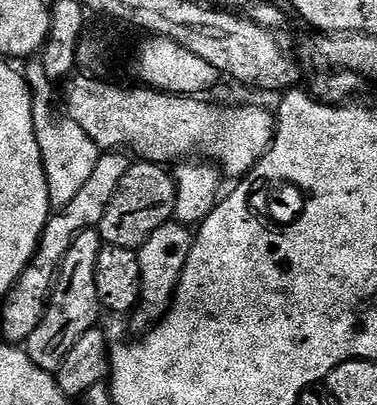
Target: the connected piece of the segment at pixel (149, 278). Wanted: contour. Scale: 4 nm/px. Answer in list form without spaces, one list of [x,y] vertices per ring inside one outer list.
[[[173,221],[162,225],[162,229],[154,229],[154,233],[150,233],[150,237],[138,248],[138,265],[142,265],[140,302],[130,315],[133,329],[140,331],[136,333],[151,331],[171,307],[172,300],[176,298],[184,266],[190,257],[193,238],[193,232],[185,224]]]

